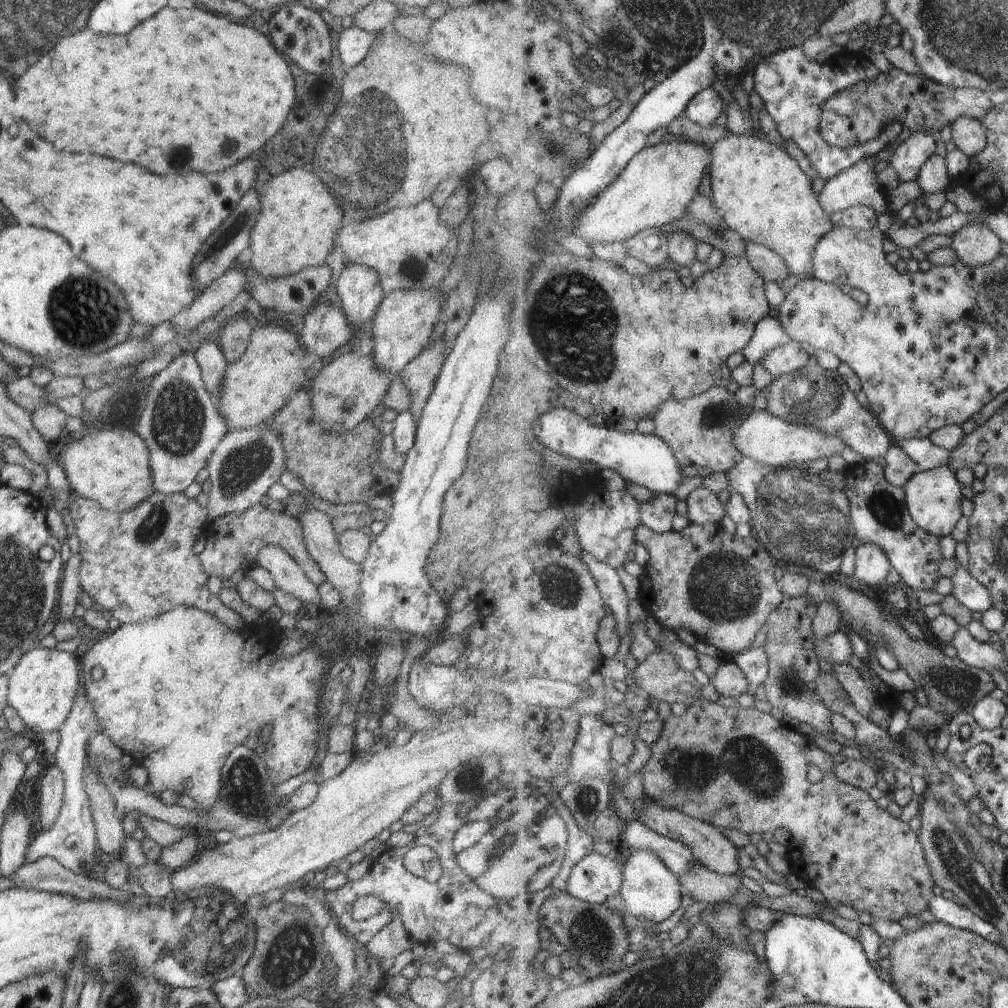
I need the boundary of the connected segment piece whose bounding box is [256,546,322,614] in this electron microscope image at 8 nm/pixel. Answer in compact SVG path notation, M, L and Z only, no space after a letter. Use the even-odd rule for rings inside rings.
M264 546L258 552L256 566L267 570L276 582L276 587L300 602L304 612L314 614L320 604L318 586L310 582L304 570L276 546Z

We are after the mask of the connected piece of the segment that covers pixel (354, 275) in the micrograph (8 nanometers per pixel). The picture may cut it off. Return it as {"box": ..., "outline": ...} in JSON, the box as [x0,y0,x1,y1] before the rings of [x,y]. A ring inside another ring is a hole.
{"box":[335,263,385,330],"outline":[[[348,263],[344,265],[338,280],[335,282],[335,289],[340,297],[340,303],[338,303],[340,310],[344,312],[346,320],[348,320],[356,330],[360,328],[362,324],[374,318],[385,295],[378,278],[378,273],[374,269],[358,263]]]}

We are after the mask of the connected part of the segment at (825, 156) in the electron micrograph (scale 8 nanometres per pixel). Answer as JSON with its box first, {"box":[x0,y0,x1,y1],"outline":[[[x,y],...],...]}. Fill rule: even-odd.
{"box":[750,47,905,182],"outline":[[[796,47],[764,60],[755,69],[755,75],[750,79],[750,84],[762,97],[766,110],[777,124],[781,136],[804,152],[806,158],[810,158],[810,164],[820,172],[820,177],[828,182],[849,171],[850,168],[859,164],[861,159],[880,154],[890,144],[898,144],[905,136],[904,123],[898,120],[894,124],[888,124],[882,136],[870,140],[868,144],[858,144],[854,148],[834,148],[822,136],[820,122],[822,122],[824,106],[828,104],[828,100],[846,88],[854,88],[860,82],[870,82],[878,76],[880,76],[880,70],[870,60],[867,51],[861,50],[859,53],[842,51],[834,58],[822,63],[812,62],[810,56],[804,52],[804,48]]]}

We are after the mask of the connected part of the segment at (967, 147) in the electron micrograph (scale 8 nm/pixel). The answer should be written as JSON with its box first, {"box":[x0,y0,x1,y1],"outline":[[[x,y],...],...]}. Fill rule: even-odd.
{"box":[952,118,988,158],"outline":[[[960,118],[953,124],[952,140],[969,158],[975,158],[988,146],[988,128],[981,120]]]}

